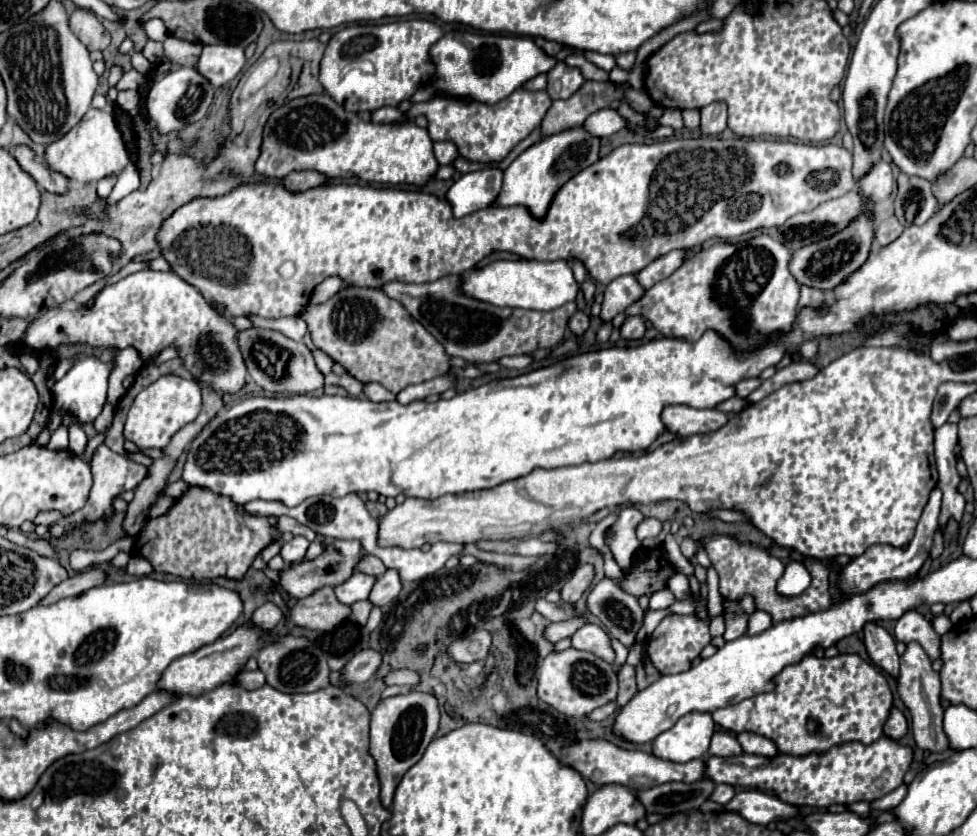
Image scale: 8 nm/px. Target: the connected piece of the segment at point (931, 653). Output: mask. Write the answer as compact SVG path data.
M908 611L896 621L894 637L902 643L918 641L932 661L940 657L940 635L936 635L932 625L918 611Z

